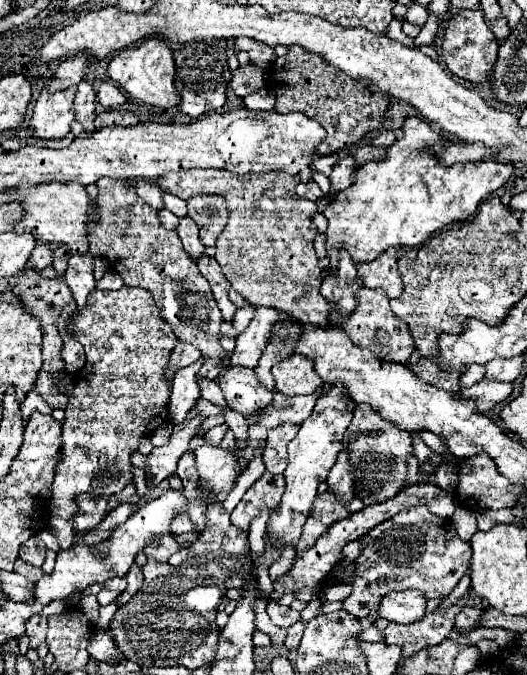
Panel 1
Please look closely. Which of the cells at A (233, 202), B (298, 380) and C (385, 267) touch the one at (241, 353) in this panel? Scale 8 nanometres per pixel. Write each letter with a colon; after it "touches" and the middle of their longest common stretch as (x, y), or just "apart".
A: touches (269, 306)
B: apart
C: apart

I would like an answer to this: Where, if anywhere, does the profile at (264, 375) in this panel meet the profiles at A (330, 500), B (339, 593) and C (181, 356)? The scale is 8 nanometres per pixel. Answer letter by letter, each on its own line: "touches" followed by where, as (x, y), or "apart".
A: apart
B: apart
C: apart

